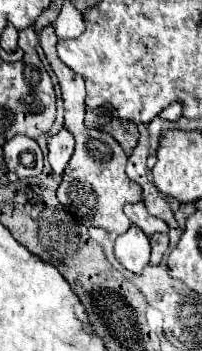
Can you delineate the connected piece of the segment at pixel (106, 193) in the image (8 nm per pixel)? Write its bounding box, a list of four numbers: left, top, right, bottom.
[40,25,142,235]

